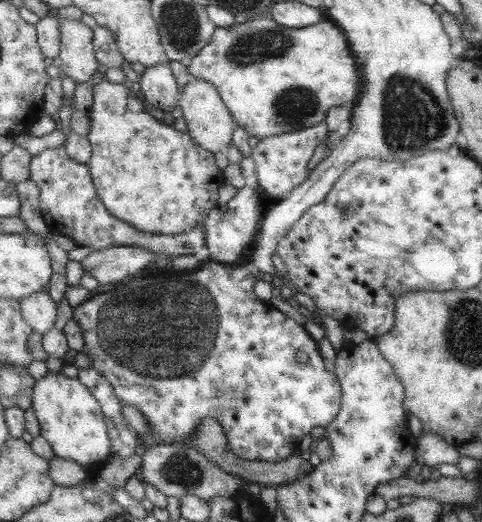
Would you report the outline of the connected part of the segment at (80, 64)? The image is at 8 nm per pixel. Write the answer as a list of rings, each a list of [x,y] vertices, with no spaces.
[[[59,19],[62,45],[59,70],[74,80],[76,85],[90,82],[99,70],[95,54],[94,30],[81,19]]]

